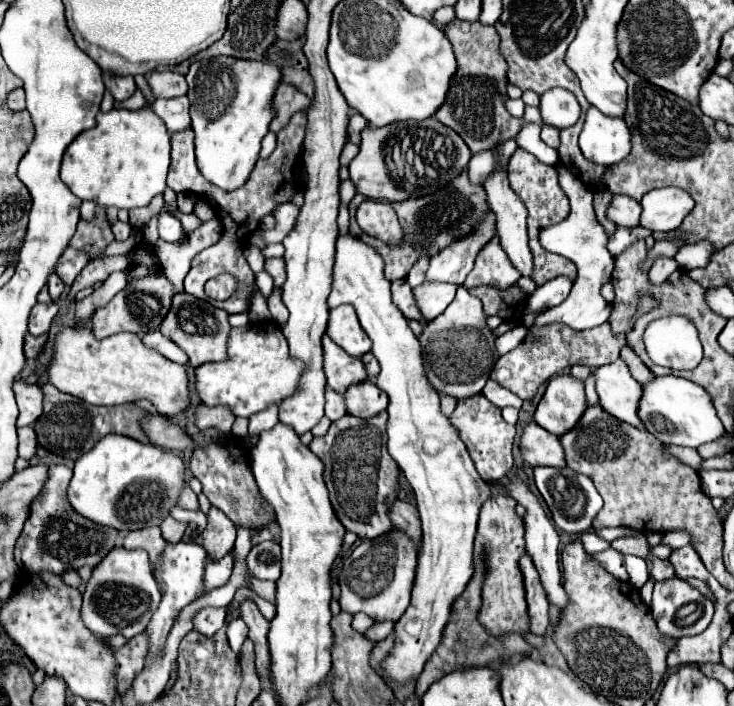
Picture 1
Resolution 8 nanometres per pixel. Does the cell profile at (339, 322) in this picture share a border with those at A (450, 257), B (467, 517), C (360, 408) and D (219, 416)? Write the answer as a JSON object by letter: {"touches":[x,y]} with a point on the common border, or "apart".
{"A":"apart","B":{"touches":[358,321]},"C":"apart","D":"apart"}

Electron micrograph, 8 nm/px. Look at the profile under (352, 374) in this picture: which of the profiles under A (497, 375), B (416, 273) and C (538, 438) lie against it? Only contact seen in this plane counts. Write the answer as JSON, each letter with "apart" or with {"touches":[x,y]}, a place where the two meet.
{"A":"apart","B":"apart","C":"apart"}

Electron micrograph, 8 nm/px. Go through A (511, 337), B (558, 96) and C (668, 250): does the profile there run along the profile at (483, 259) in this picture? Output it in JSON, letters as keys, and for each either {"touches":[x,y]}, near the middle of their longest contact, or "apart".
{"A":"apart","B":"apart","C":"apart"}

